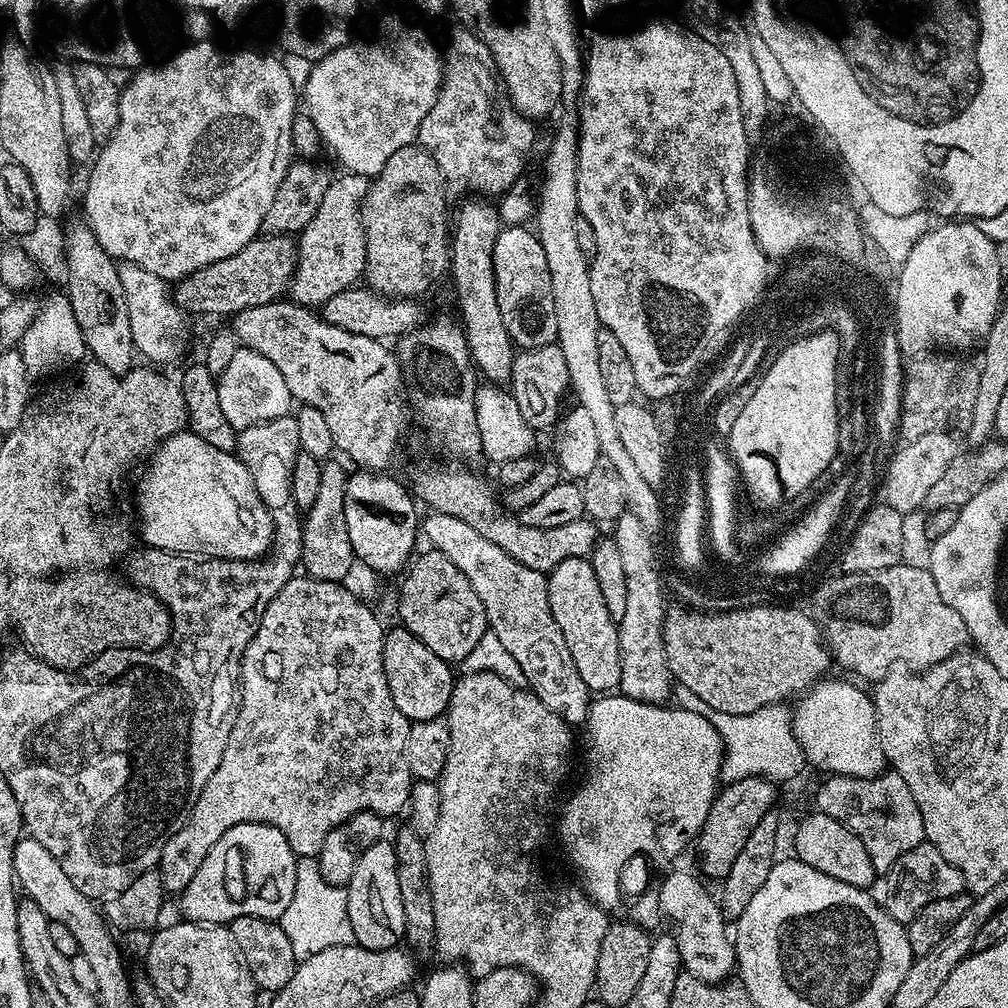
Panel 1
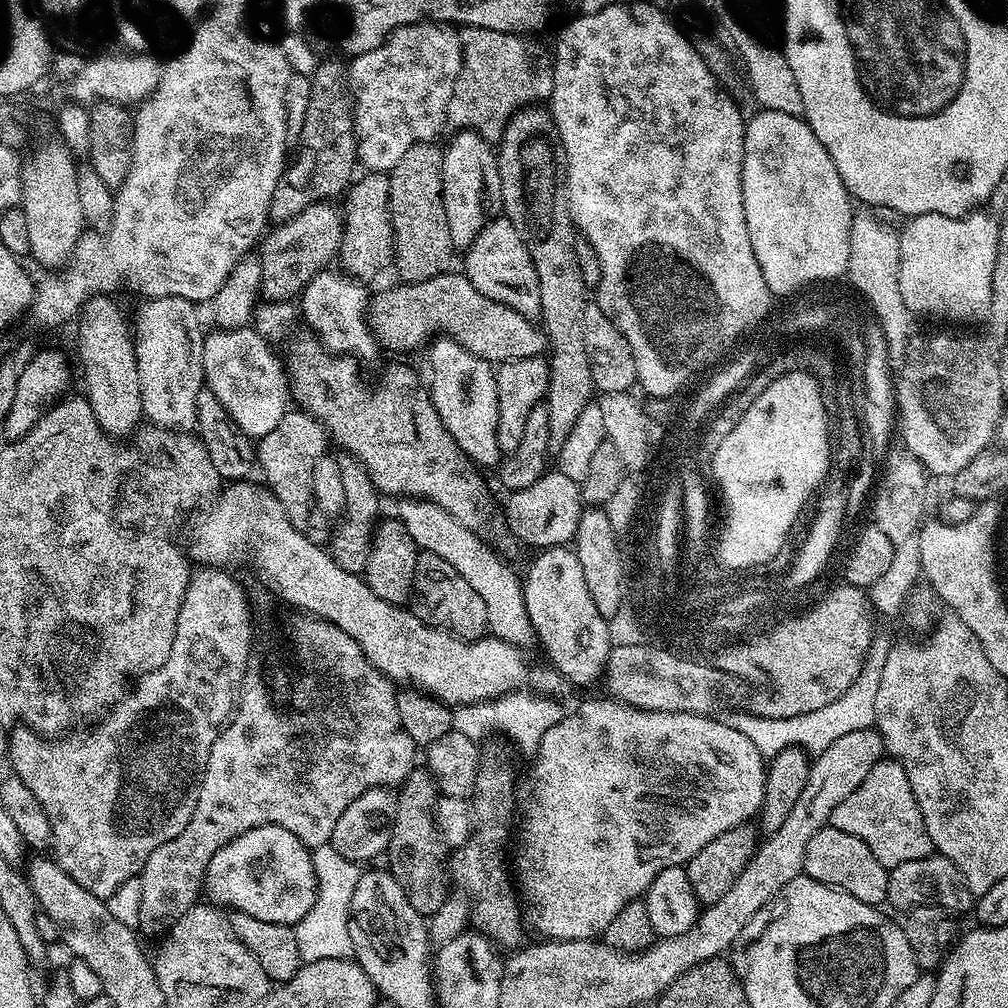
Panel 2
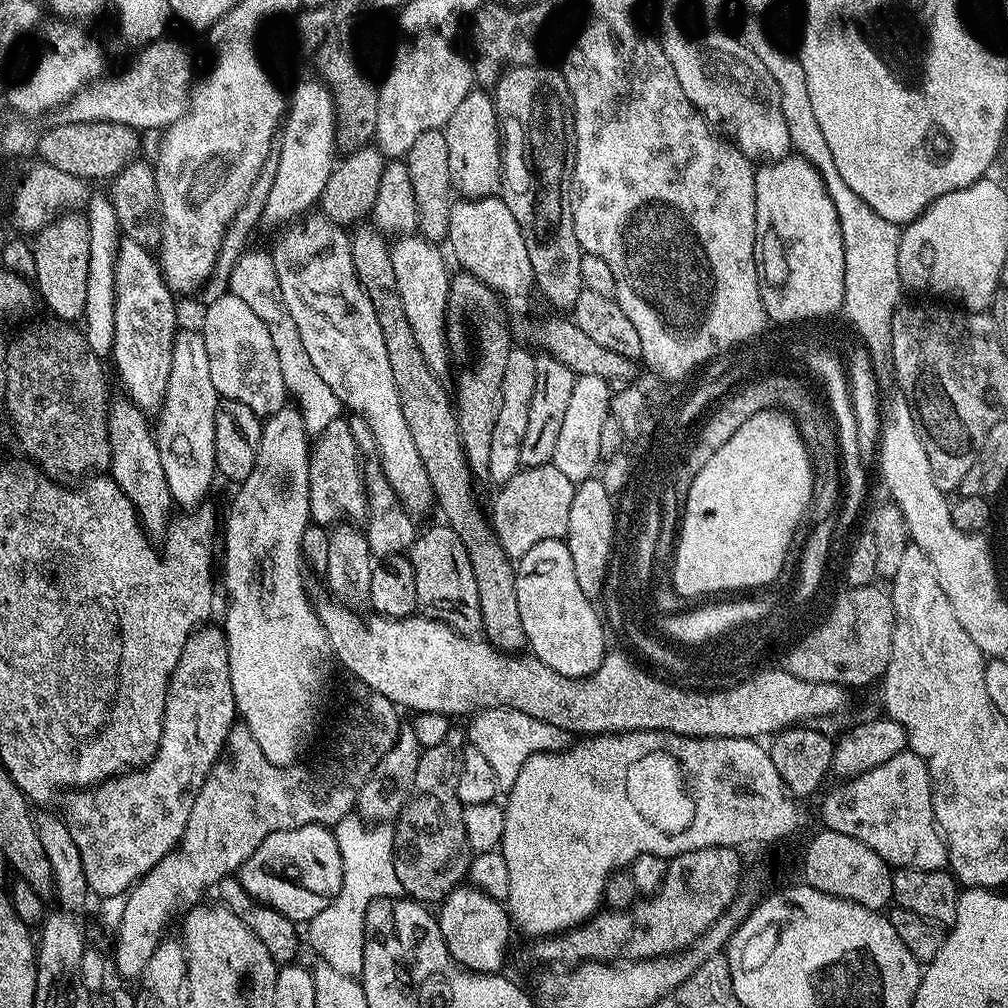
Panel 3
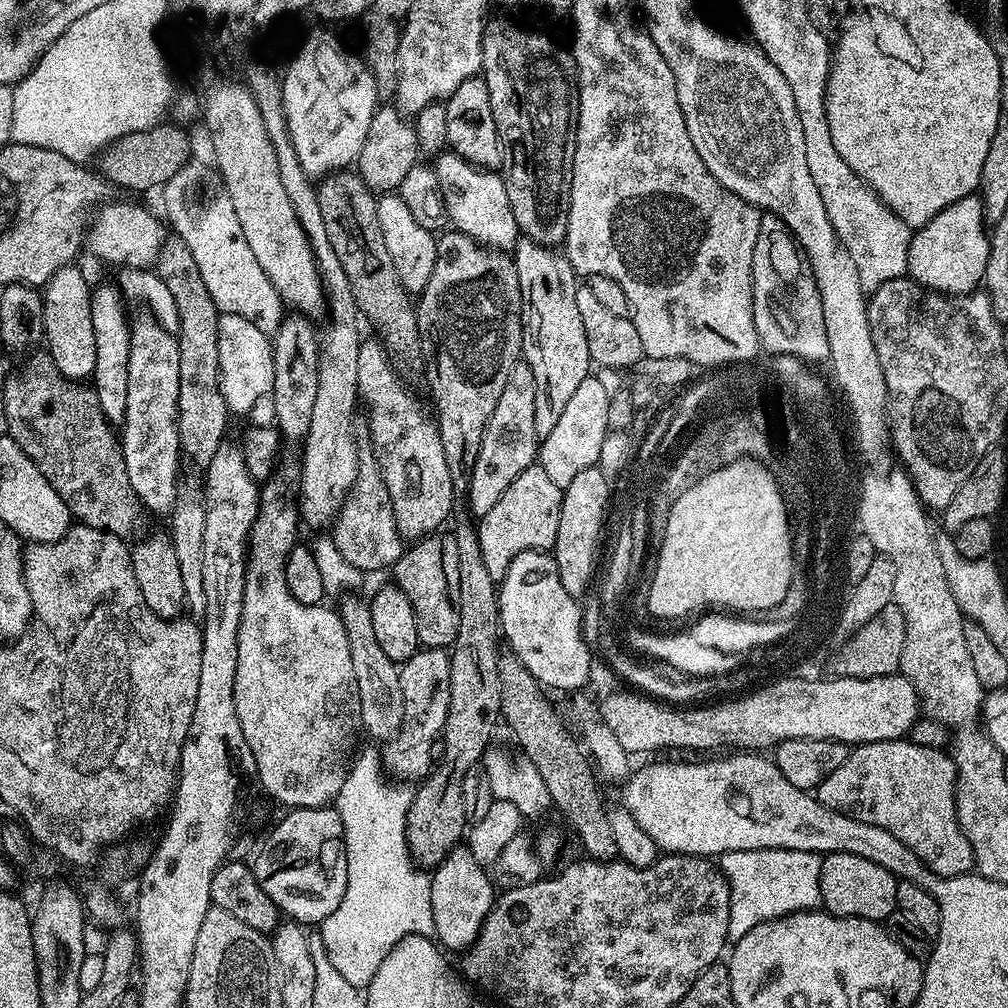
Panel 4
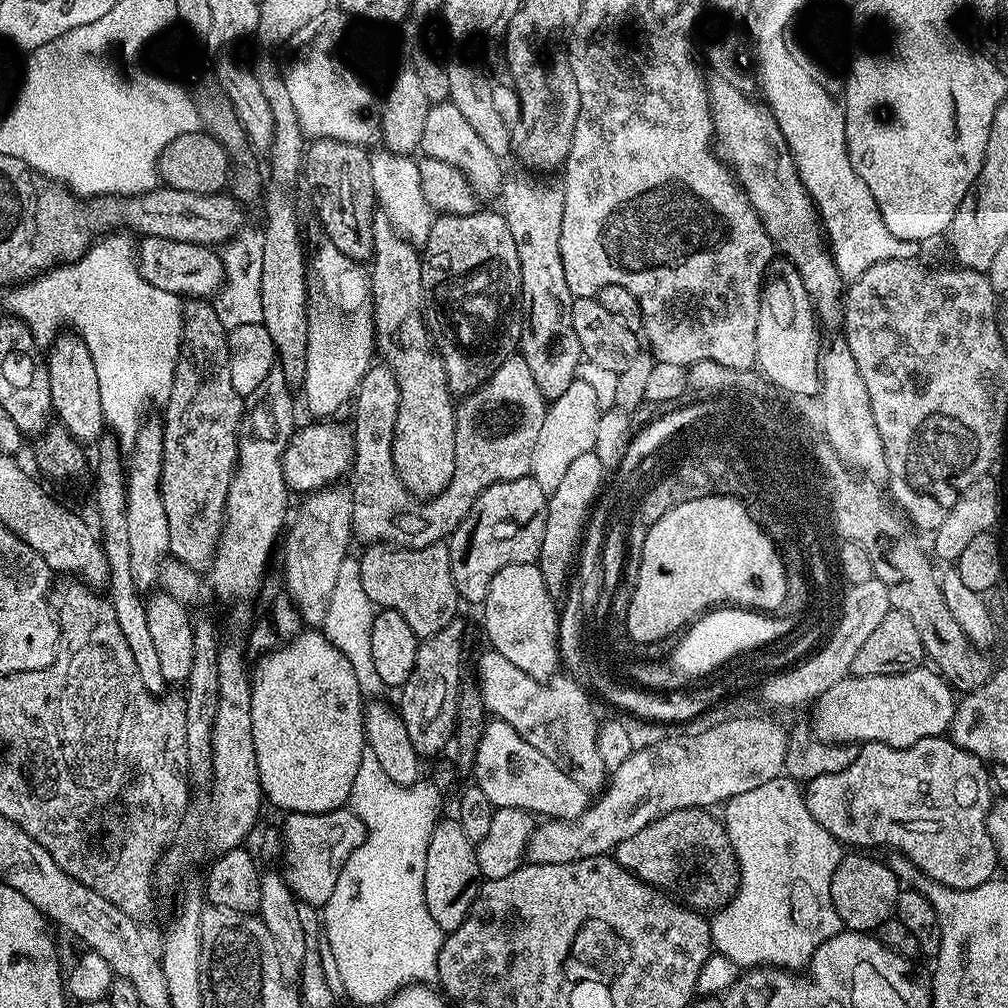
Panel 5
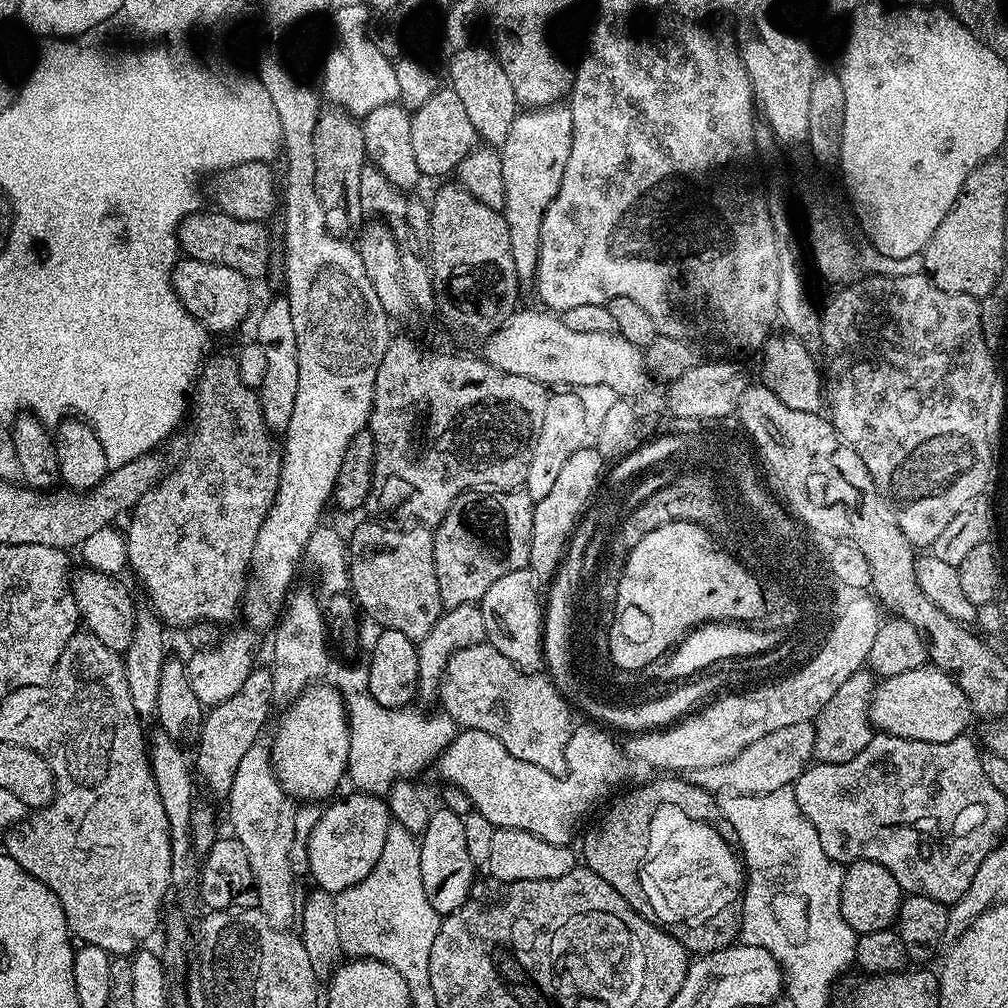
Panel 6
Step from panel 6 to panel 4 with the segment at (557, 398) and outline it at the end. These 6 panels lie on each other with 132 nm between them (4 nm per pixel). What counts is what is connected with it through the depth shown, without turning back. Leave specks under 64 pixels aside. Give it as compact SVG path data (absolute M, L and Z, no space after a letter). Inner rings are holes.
M589 374L578 386L578 391L570 398L570 403L566 405L564 413L558 417L558 422L550 434L542 437L538 444L538 467L546 470L546 475L555 482L561 490L570 482L574 482L577 474L582 474L582 470L595 468L598 465L598 453L602 451L602 438L610 430L606 422L606 413L610 407L610 388L607 388L596 374Z

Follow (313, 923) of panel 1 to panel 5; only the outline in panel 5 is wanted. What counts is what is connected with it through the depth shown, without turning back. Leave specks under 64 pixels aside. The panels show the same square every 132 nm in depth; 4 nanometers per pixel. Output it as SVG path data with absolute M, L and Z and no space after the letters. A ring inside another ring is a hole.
M365 754L362 758L362 766L358 766L358 775L354 777L354 786L350 786L350 798L347 807L351 808L352 812L364 823L364 841L362 846L353 850L350 858L346 858L346 862L342 866L342 874L338 874L338 882L334 885L334 894L330 894L330 898L322 906L322 936L326 941L326 952L332 956L337 966L339 987L344 987L345 994L356 1004L381 1003L380 1005L383 1005L395 992L399 992L400 989L408 987L413 982L432 982L436 980L438 950L442 946L446 933L438 926L438 922L434 922L434 918L430 918L430 910L426 910L424 879L426 878L426 846L430 842L430 834L434 834L434 826L442 819L440 796L442 796L441 788L434 786L431 779L428 778L421 778L415 784L407 786L390 782L390 778L386 778L382 766L378 766L378 758L371 754Z

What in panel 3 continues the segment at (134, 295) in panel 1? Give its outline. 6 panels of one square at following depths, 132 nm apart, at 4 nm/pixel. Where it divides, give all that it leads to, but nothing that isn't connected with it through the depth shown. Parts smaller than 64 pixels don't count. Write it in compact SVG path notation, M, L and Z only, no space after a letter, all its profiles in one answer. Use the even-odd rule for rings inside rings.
M192 328L177 331L176 341L174 342L174 350L170 358L170 378L166 382L166 390L164 391L164 401L160 403L158 419L154 424L154 435L156 437L156 445L158 446L158 454L162 458L162 470L166 470L166 486L170 486L170 494L172 495L173 505L184 507L184 510L195 510L205 503L204 495L208 492L208 487L212 484L212 479L217 479L216 471L216 455L214 454L214 414L218 403L218 393L214 386L214 381L210 378L210 358L206 358L206 342L203 335L199 331L196 332Z

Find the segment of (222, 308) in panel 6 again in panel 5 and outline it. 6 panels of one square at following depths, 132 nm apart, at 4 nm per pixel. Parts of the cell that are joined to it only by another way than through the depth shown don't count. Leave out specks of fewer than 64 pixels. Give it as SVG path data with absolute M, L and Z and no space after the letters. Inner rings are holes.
M146 236L138 244L138 263L142 278L146 278L150 286L181 298L212 298L224 284L221 253L206 244L174 242L174 238Z

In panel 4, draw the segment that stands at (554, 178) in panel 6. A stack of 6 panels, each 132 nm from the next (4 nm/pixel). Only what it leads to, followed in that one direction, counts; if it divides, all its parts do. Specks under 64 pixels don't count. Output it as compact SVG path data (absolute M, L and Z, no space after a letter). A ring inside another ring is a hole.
M520 238L516 242L514 259L518 286L522 286L520 351L523 363L534 370L534 430L537 437L542 438L554 430L558 417L564 413L580 383L590 374L593 363L586 346L582 314L578 314L578 277L567 255Z

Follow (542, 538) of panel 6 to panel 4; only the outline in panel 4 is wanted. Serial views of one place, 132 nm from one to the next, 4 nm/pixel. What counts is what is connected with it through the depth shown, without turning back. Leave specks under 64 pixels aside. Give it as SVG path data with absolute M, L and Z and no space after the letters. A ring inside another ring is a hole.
M599 466L582 470L582 474L577 474L574 482L570 482L564 487L562 498L562 512L558 514L558 538L554 555L558 566L558 578L562 580L562 587L566 594L577 598L583 597L589 589L592 576L595 574L596 551L602 545L597 537L597 529L600 527L600 508L604 507L605 488L601 480L602 470Z

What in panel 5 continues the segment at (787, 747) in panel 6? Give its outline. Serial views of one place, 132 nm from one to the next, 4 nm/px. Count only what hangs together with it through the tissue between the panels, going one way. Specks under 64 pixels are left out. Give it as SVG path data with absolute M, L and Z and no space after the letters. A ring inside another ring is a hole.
M736 714L733 720L724 720L721 724L712 724L693 736L680 736L677 740L660 740L657 744L648 744L645 748L637 747L614 770L614 776L620 780L628 780L628 796L620 792L605 791L600 801L589 803L586 811L577 820L545 819L537 823L528 843L527 859L533 864L561 864L574 862L591 856L602 856L611 853L626 838L638 834L638 830L674 810L683 808L711 809L712 804L723 805L725 800L738 794L746 794L746 790L754 790L754 786L762 786L762 782L770 782L770 778L784 772L784 759L788 745L788 732L780 729L772 720L763 720L755 714Z

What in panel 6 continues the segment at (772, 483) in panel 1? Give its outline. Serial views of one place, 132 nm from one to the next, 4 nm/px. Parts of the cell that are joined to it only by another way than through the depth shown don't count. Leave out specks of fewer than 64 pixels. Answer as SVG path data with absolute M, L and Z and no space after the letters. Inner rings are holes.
M670 521L668 525L646 534L625 558L621 574L620 620L616 620L616 638L612 640L611 649L614 658L620 660L624 668L645 664L665 646L675 649L676 636L680 636L688 624L697 625L708 616L721 616L725 622L747 622L760 612L760 588L756 588L756 580L740 568L740 560L732 564L732 560L724 556L724 546L717 543L710 531L694 521Z

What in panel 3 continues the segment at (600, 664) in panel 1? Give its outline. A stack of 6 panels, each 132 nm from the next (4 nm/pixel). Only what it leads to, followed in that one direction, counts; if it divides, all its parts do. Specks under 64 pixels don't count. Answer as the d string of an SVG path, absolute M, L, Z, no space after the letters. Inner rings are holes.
M564 540L538 542L538 546L526 550L524 557L515 565L515 570L518 614L522 614L522 630L531 655L546 662L550 670L558 670L558 674L588 676L594 670L598 670L606 655L606 647L604 648L606 624L597 605L588 600L578 586L578 577L574 574L574 558L570 558L567 543Z

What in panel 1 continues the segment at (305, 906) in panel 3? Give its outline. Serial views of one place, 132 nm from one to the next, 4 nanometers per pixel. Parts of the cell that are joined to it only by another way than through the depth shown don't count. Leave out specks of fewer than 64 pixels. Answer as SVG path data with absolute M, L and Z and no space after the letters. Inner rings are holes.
M239 824L230 826L210 854L202 858L198 874L179 893L180 912L185 921L194 924L231 925L243 916L257 916L279 921L280 915L294 898L296 881L295 850L286 842L286 834L269 824Z

